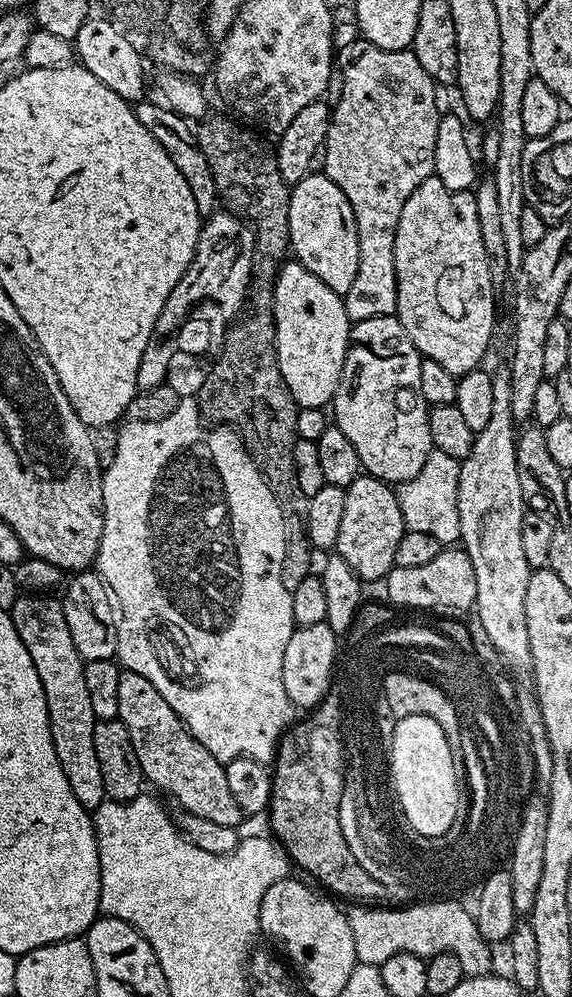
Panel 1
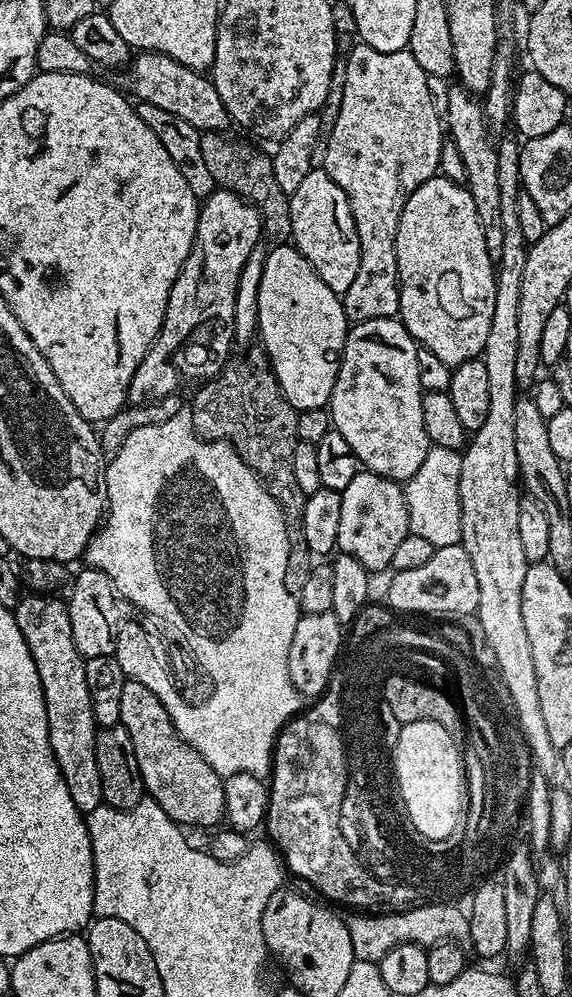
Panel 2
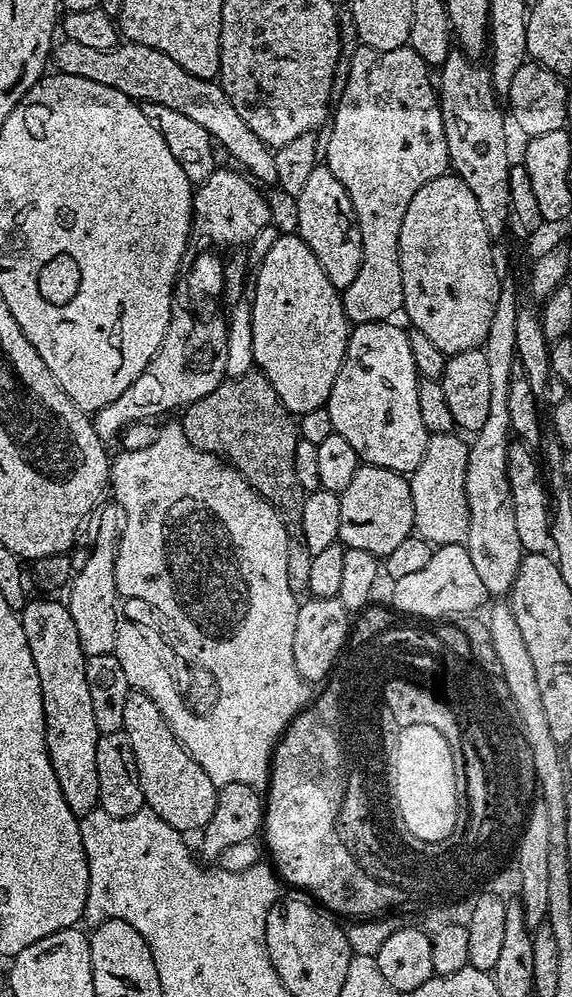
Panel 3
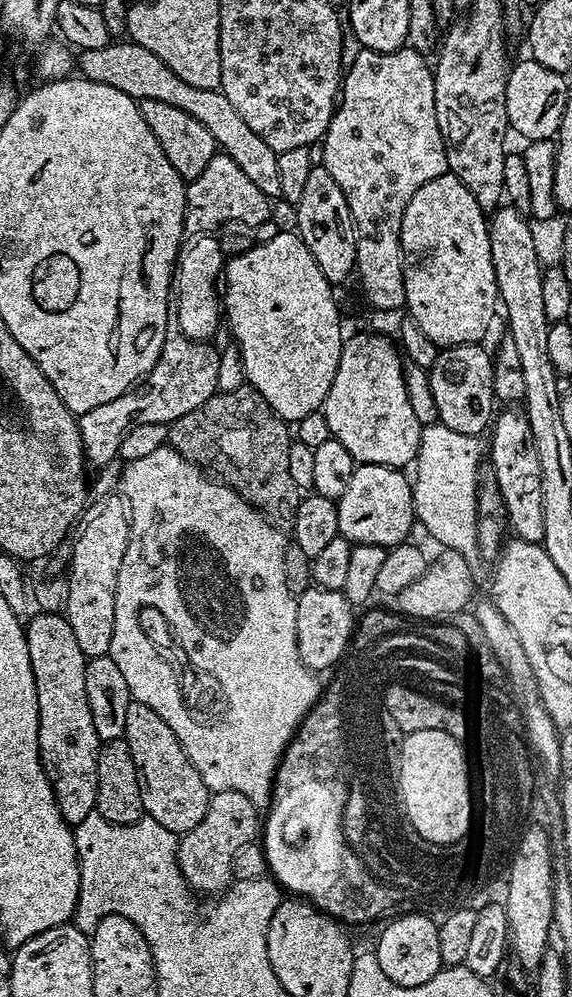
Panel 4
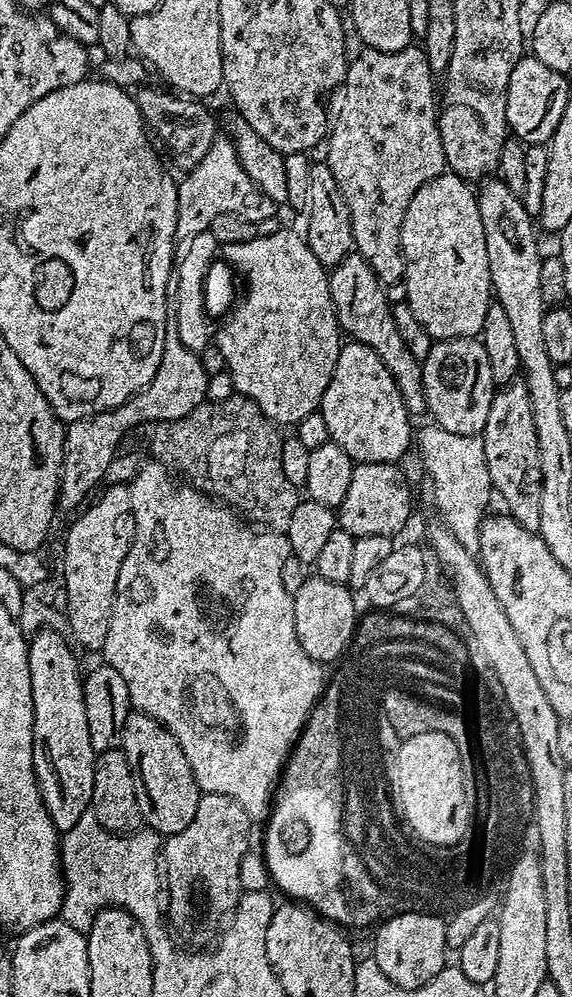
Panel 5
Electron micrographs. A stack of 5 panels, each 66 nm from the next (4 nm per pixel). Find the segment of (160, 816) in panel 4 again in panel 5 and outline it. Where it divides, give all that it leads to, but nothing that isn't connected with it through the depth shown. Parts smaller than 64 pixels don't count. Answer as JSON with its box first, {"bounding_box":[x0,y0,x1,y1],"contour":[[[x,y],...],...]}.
{"bounding_box":[122,710,202,838],"contour":[[[133,710],[126,718],[122,747],[134,770],[143,823],[161,832],[164,838],[186,830],[198,811],[202,793],[194,770],[190,770],[190,762],[186,762],[186,754],[182,754],[182,746],[178,746],[171,730],[146,713]]]}

